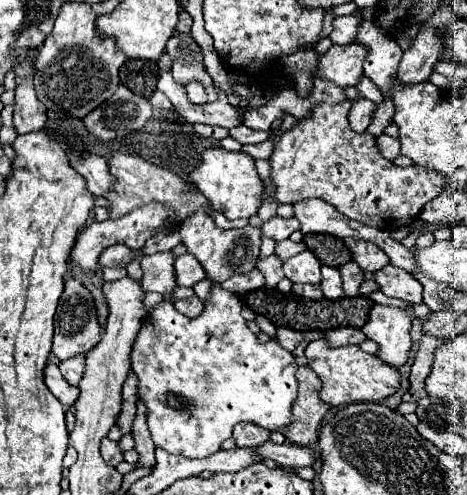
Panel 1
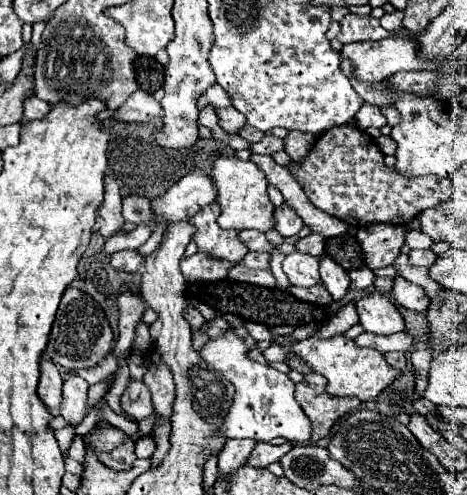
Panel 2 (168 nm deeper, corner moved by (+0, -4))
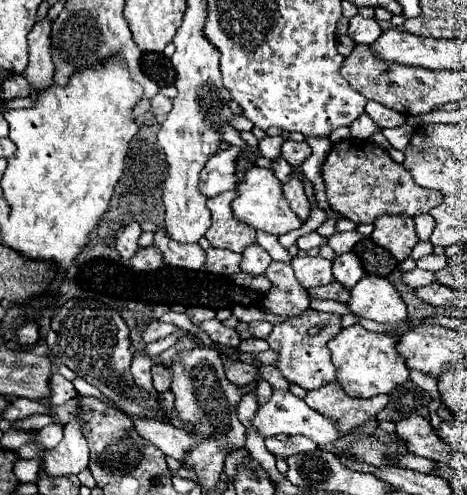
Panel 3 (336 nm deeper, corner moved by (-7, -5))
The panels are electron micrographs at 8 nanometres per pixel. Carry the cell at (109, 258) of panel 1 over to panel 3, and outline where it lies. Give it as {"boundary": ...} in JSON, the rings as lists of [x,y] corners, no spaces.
{"boundary":[[[144,247],[130,259],[130,265],[138,271],[156,271],[164,265],[164,255],[156,247]]]}

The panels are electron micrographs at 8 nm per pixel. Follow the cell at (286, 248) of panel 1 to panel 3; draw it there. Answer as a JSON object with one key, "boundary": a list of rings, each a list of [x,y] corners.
{"boundary":[[[350,231],[350,233],[334,233],[330,239],[328,239],[328,245],[334,249],[336,255],[342,255],[346,251],[350,251],[358,241],[366,239],[364,235],[360,235],[358,231]]]}

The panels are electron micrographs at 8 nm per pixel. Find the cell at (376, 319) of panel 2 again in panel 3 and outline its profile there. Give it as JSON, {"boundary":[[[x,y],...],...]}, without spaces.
{"boundary":[[[366,275],[354,285],[348,307],[352,313],[378,323],[400,323],[408,317],[396,287],[378,275]]]}

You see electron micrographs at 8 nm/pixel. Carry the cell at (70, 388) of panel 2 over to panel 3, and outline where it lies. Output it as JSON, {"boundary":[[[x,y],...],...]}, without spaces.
{"boundary":[[[76,421],[66,425],[64,439],[58,447],[41,451],[35,444],[27,443],[15,453],[20,459],[42,459],[44,471],[50,477],[78,475],[88,465],[88,445],[84,443],[84,435],[80,435],[80,427],[76,427]]]}

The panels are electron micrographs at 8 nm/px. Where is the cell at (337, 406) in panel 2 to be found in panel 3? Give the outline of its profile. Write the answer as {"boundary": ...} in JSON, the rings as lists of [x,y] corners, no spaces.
{"boundary":[[[334,381],[334,383],[320,387],[320,389],[308,391],[304,401],[312,409],[320,411],[322,415],[336,419],[340,433],[346,435],[352,429],[366,423],[378,411],[382,411],[388,405],[390,395],[376,395],[370,399],[354,399],[344,393],[344,389],[340,387],[338,381]]]}

